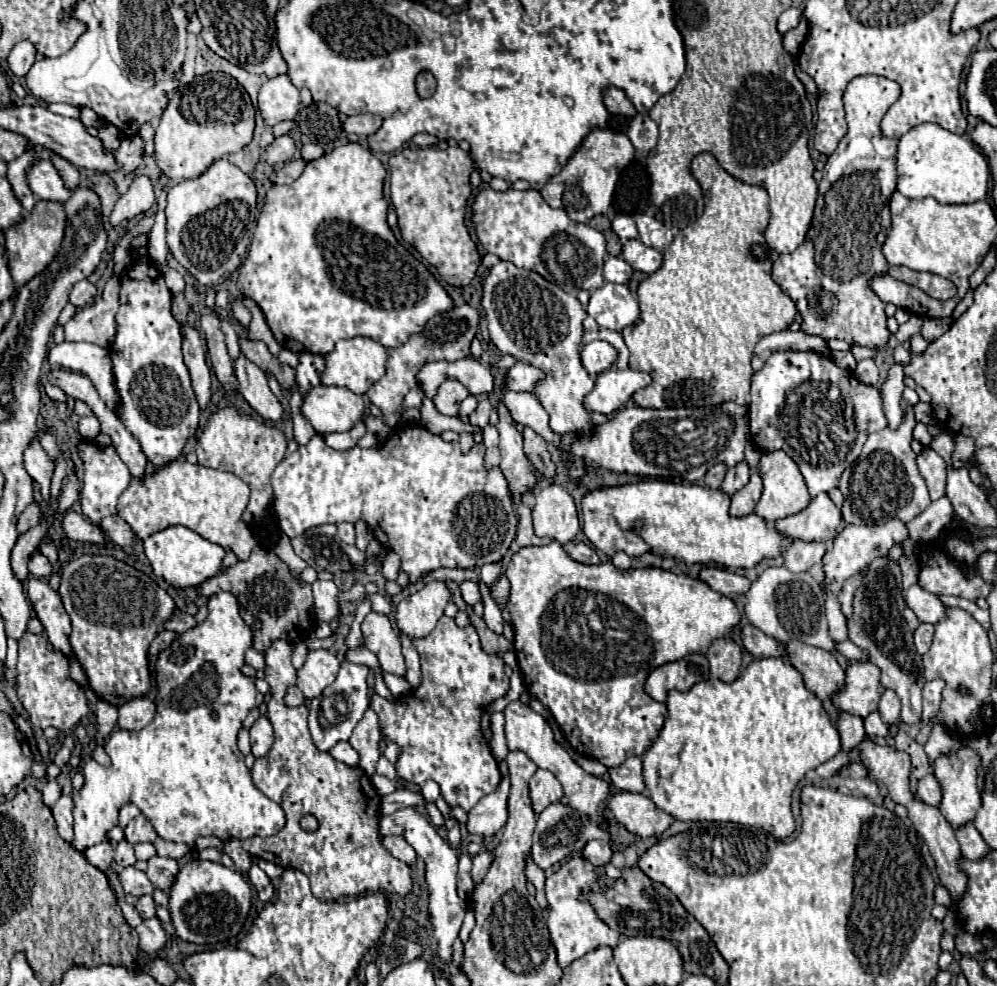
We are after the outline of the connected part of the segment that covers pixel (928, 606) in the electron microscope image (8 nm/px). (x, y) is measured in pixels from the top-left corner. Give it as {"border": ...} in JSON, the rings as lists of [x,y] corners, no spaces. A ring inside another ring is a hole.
{"border":[[[917,583],[905,591],[905,603],[923,623],[937,623],[945,617],[945,605],[937,599],[937,595],[921,589]]]}

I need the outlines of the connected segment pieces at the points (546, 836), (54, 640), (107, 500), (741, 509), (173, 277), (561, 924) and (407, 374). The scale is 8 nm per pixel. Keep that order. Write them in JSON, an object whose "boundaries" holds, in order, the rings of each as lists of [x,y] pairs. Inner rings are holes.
{"boundaries":[[[[551,803],[537,817],[537,825],[535,825],[535,833],[533,833],[531,857],[541,869],[549,869],[551,865],[559,863],[565,857],[569,857],[573,851],[581,851],[593,839],[609,839],[609,837],[585,813],[577,813],[577,809],[573,809],[569,805],[563,805],[563,803]]],[[[27,577],[25,587],[27,587],[27,597],[39,621],[43,623],[51,645],[59,649],[61,653],[65,653],[67,657],[73,657],[73,651],[67,639],[71,633],[71,621],[63,609],[61,597],[55,591],[51,591],[47,581],[37,579],[37,577]]],[[[79,443],[79,455],[83,461],[83,487],[81,487],[81,507],[83,515],[89,517],[93,523],[99,523],[103,517],[115,513],[115,505],[119,495],[129,487],[131,473],[127,465],[117,457],[115,449],[99,449],[91,443]]],[[[751,471],[751,479],[749,483],[739,489],[735,495],[731,495],[731,507],[729,507],[729,515],[731,517],[745,517],[751,515],[755,511],[755,505],[761,497],[763,491],[763,483],[757,471]]],[[[171,269],[165,277],[165,282],[167,287],[172,294],[183,292],[185,289],[185,280],[183,276],[177,272],[175,269]]],[[[573,857],[569,859],[557,873],[547,877],[545,881],[545,891],[547,891],[547,927],[551,933],[551,941],[557,951],[557,965],[565,969],[571,965],[575,959],[583,957],[585,953],[597,949],[597,947],[615,947],[619,941],[619,933],[609,929],[601,919],[597,919],[595,911],[591,905],[585,905],[579,901],[583,889],[589,889],[597,881],[597,871],[595,867],[583,859],[583,857]]],[[[465,303],[445,313],[439,313],[437,317],[431,317],[421,333],[411,335],[407,343],[395,349],[387,349],[387,373],[383,375],[383,379],[371,385],[371,389],[367,391],[367,399],[383,411],[385,423],[389,427],[397,423],[403,395],[407,395],[413,387],[419,387],[417,373],[421,371],[421,365],[429,361],[457,361],[469,357],[471,355],[469,347],[477,335],[477,327],[479,327],[479,313]],[[455,329],[457,329],[457,339],[455,339]]]]}

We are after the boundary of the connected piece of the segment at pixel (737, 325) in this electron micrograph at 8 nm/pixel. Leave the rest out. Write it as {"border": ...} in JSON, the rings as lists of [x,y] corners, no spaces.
{"border":[[[699,153],[693,163],[691,163],[691,173],[693,177],[699,181],[703,195],[705,195],[705,211],[703,215],[693,223],[687,225],[683,231],[679,231],[679,235],[675,235],[673,243],[663,251],[663,265],[651,273],[645,281],[641,281],[639,289],[637,289],[637,299],[639,299],[639,309],[641,315],[637,319],[635,325],[629,325],[621,331],[627,347],[629,347],[629,367],[631,369],[639,369],[645,371],[653,377],[651,385],[647,385],[645,389],[641,389],[639,393],[633,395],[633,401],[639,407],[647,407],[647,409],[665,409],[665,407],[709,407],[709,405],[719,405],[723,401],[735,401],[739,405],[747,405],[749,403],[749,385],[751,385],[751,357],[753,357],[753,347],[755,343],[775,331],[785,331],[789,327],[789,323],[793,321],[797,309],[795,303],[791,301],[791,297],[787,293],[783,293],[783,289],[771,279],[771,259],[769,253],[771,249],[765,243],[763,231],[769,223],[769,197],[767,191],[763,187],[755,187],[755,185],[745,185],[737,179],[733,179],[727,171],[723,171],[717,163],[717,159],[711,153]]]}

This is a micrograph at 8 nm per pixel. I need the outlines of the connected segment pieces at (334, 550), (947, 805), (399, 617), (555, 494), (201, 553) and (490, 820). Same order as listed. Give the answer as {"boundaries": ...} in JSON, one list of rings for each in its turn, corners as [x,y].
{"boundaries":[[[[319,525],[307,529],[305,533],[291,539],[291,545],[295,553],[315,571],[321,569],[329,573],[351,571],[353,565],[365,559],[365,553],[361,553],[355,545],[345,545],[337,537],[335,525]]],[[[967,745],[959,747],[957,751],[953,753],[947,753],[947,755],[939,755],[933,763],[931,763],[931,769],[933,769],[933,775],[937,777],[941,789],[943,789],[943,799],[941,799],[941,805],[939,805],[939,811],[943,813],[943,817],[949,821],[949,825],[957,831],[961,825],[967,825],[969,821],[973,821],[977,809],[981,807],[981,797],[979,797],[979,791],[977,791],[977,767],[979,767],[979,759],[975,755],[973,749],[969,749]]],[[[431,581],[395,609],[395,627],[409,639],[427,637],[449,603],[449,591],[443,581]]],[[[551,483],[535,497],[533,507],[535,535],[541,539],[553,539],[561,545],[569,543],[579,531],[579,517],[573,497],[565,487]]],[[[173,525],[159,533],[149,535],[143,541],[143,547],[145,547],[145,555],[153,567],[153,573],[157,577],[163,577],[173,589],[199,587],[203,581],[211,579],[213,575],[217,575],[221,571],[221,561],[225,555],[221,545],[215,545],[215,543],[203,539],[195,531],[181,527],[181,525]]],[[[505,775],[497,785],[495,793],[485,795],[469,813],[467,813],[467,831],[475,835],[495,835],[507,823],[507,799],[511,789],[511,777]]]]}

